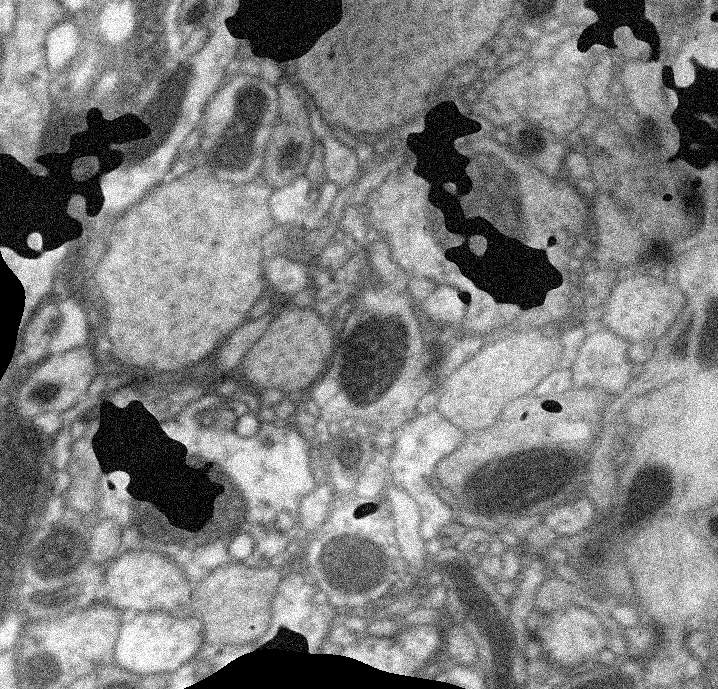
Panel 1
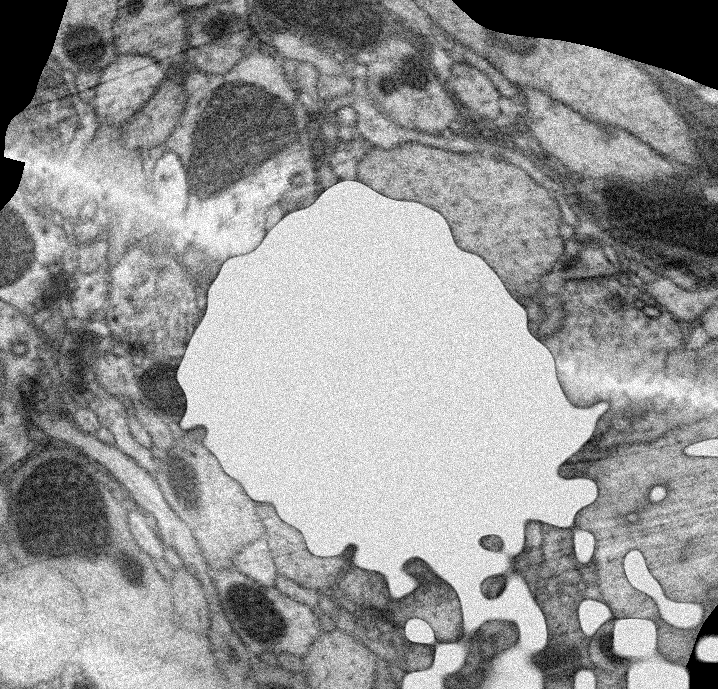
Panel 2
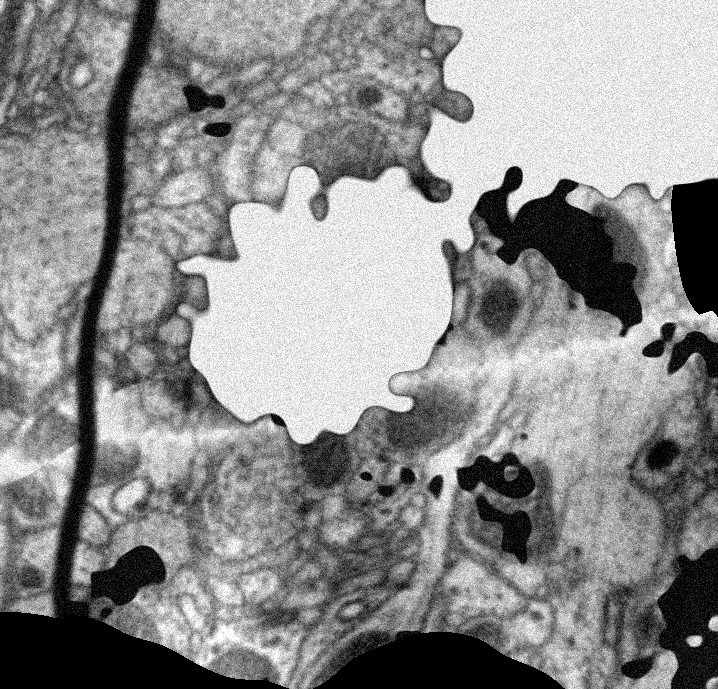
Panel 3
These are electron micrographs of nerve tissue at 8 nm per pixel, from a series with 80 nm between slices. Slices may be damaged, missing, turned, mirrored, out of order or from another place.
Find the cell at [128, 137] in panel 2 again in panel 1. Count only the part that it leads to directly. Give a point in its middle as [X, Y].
[144, 581]

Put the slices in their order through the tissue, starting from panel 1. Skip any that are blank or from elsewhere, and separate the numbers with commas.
1, 3, 2

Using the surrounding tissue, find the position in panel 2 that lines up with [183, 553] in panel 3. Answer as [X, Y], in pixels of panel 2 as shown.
[133, 222]

